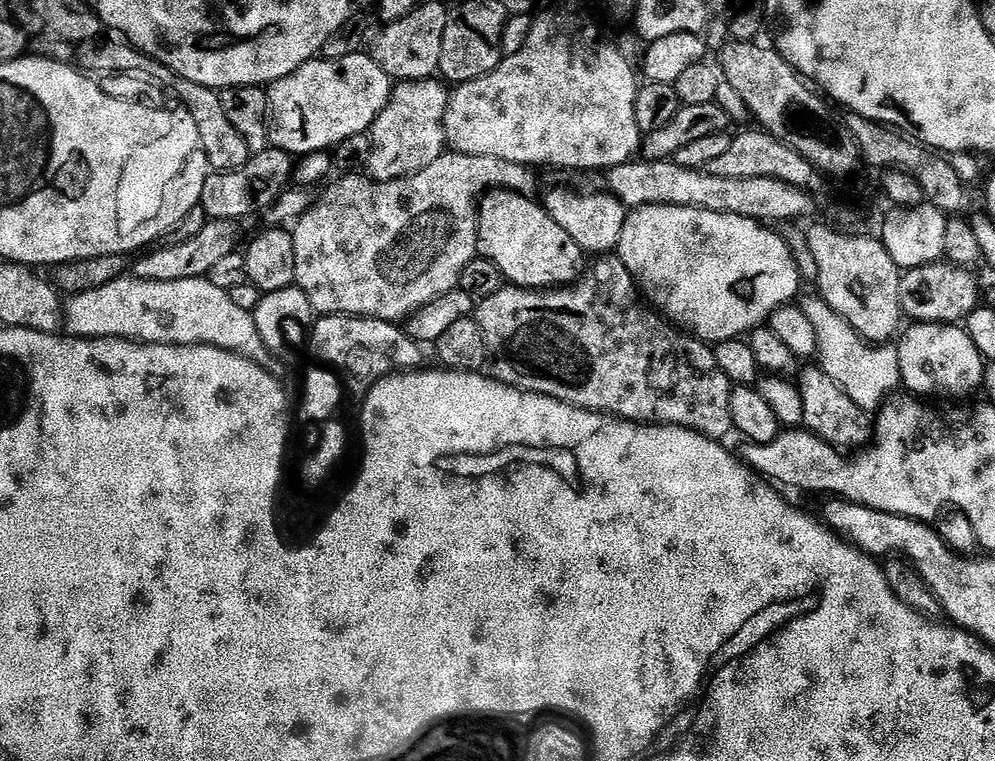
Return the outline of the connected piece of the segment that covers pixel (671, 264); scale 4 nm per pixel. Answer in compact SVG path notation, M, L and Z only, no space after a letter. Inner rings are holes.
M647 204L641 208L633 208L623 217L620 229L622 238L618 255L620 261L630 270L632 279L636 281L639 291L646 297L647 303L655 311L663 314L671 323L679 326L683 331L705 341L719 342L728 339L741 339L747 337L753 330L759 329L760 323L767 321L773 313L779 311L784 305L791 305L796 300L795 296L801 295L799 266L792 257L789 249L789 241L776 232L771 232L771 227L765 226L759 220L742 218L738 214L726 214L725 212L715 212L706 208L692 208L691 206L678 206L674 204Z

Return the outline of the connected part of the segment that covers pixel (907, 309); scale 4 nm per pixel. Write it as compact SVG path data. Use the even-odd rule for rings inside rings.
M937 262L907 269L901 282L903 313L917 323L959 323L979 307L978 280L972 270L951 262Z

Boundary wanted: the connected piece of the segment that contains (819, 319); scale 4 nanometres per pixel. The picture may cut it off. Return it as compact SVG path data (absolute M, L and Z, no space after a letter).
M819 294L805 295L802 309L810 318L817 334L818 359L824 363L823 373L840 384L844 392L854 400L863 411L869 414L879 413L886 401L900 388L900 350L895 343L869 343L852 328Z

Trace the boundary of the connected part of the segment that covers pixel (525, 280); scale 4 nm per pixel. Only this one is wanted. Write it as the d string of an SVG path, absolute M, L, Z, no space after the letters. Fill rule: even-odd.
M508 188L485 192L478 204L480 237L475 237L475 251L494 262L502 270L505 281L518 288L555 288L576 283L586 268L584 249L554 222L547 207L544 209L532 198Z

